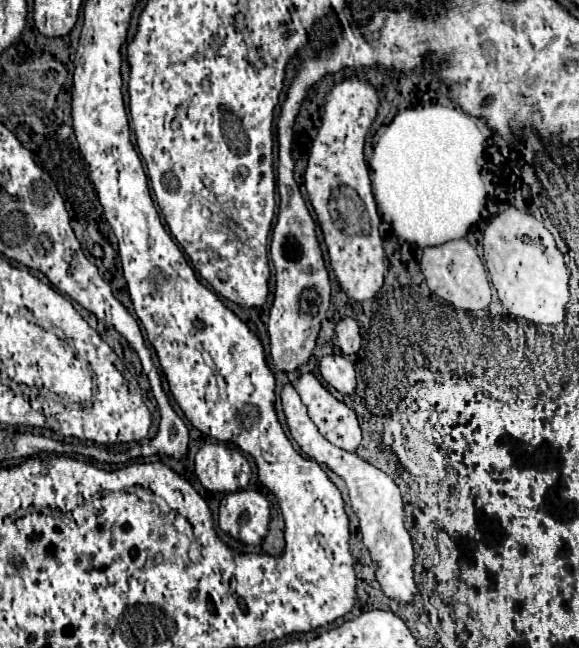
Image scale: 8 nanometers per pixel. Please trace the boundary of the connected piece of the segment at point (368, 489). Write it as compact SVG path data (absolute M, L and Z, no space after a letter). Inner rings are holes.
M284 385L280 399L282 399L284 415L286 415L286 425L296 445L310 459L314 459L316 463L328 465L328 469L332 469L338 477L344 479L350 491L352 511L356 513L360 521L362 543L368 549L372 561L376 561L376 581L380 583L382 593L400 605L414 605L416 597L420 595L420 589L414 581L414 549L412 549L412 537L404 527L404 501L402 501L398 485L394 483L390 475L370 465L368 461L360 459L356 453L348 453L328 443L320 435L314 421L310 419L308 407L302 403L298 391L292 385Z

